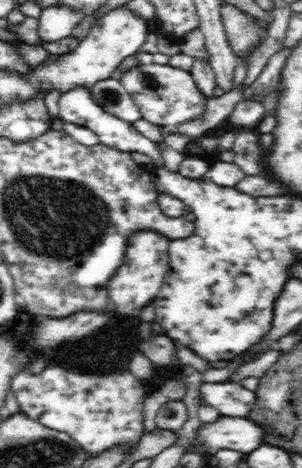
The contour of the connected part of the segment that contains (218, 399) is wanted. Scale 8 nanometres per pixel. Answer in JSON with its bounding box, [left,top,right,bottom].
[199,381,256,418]

